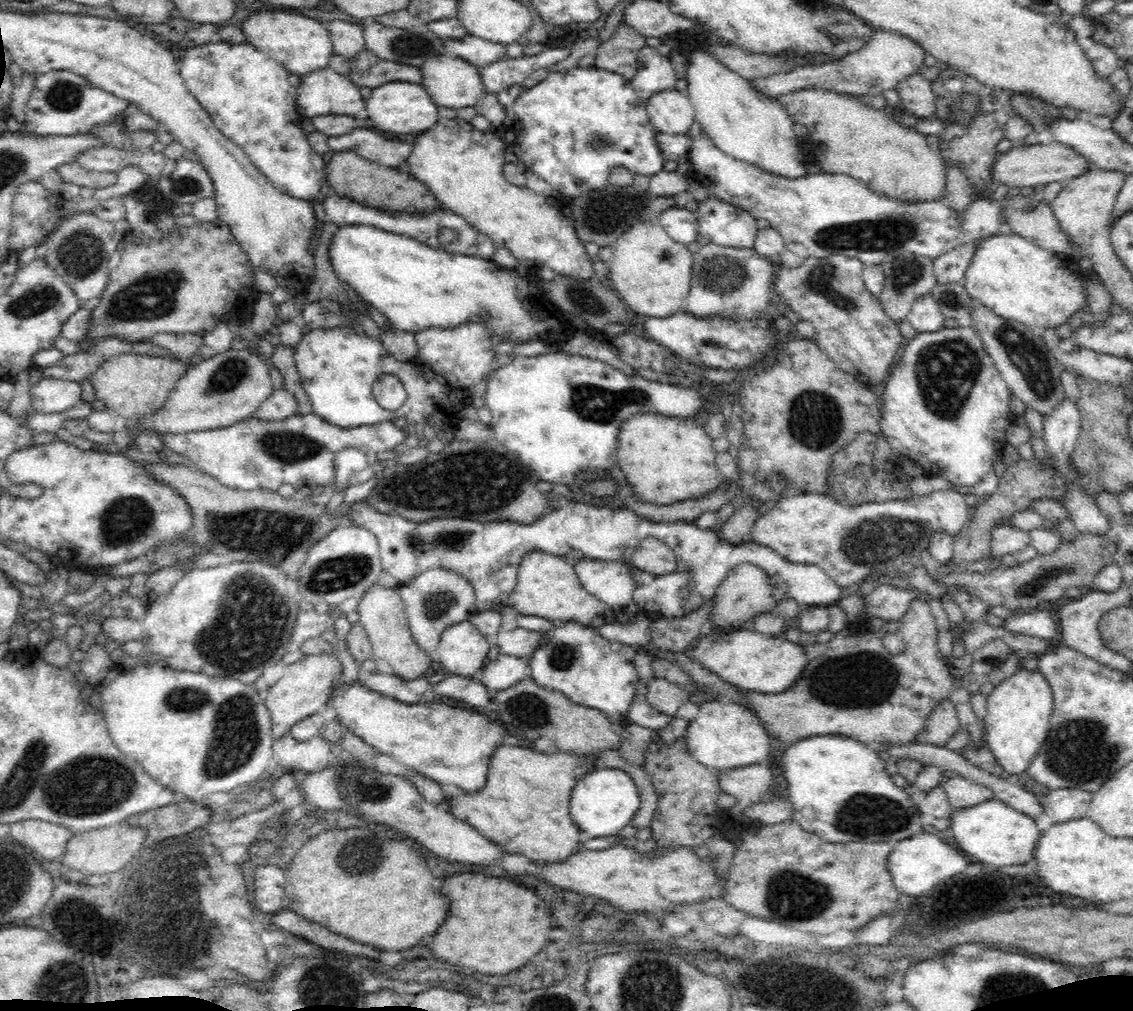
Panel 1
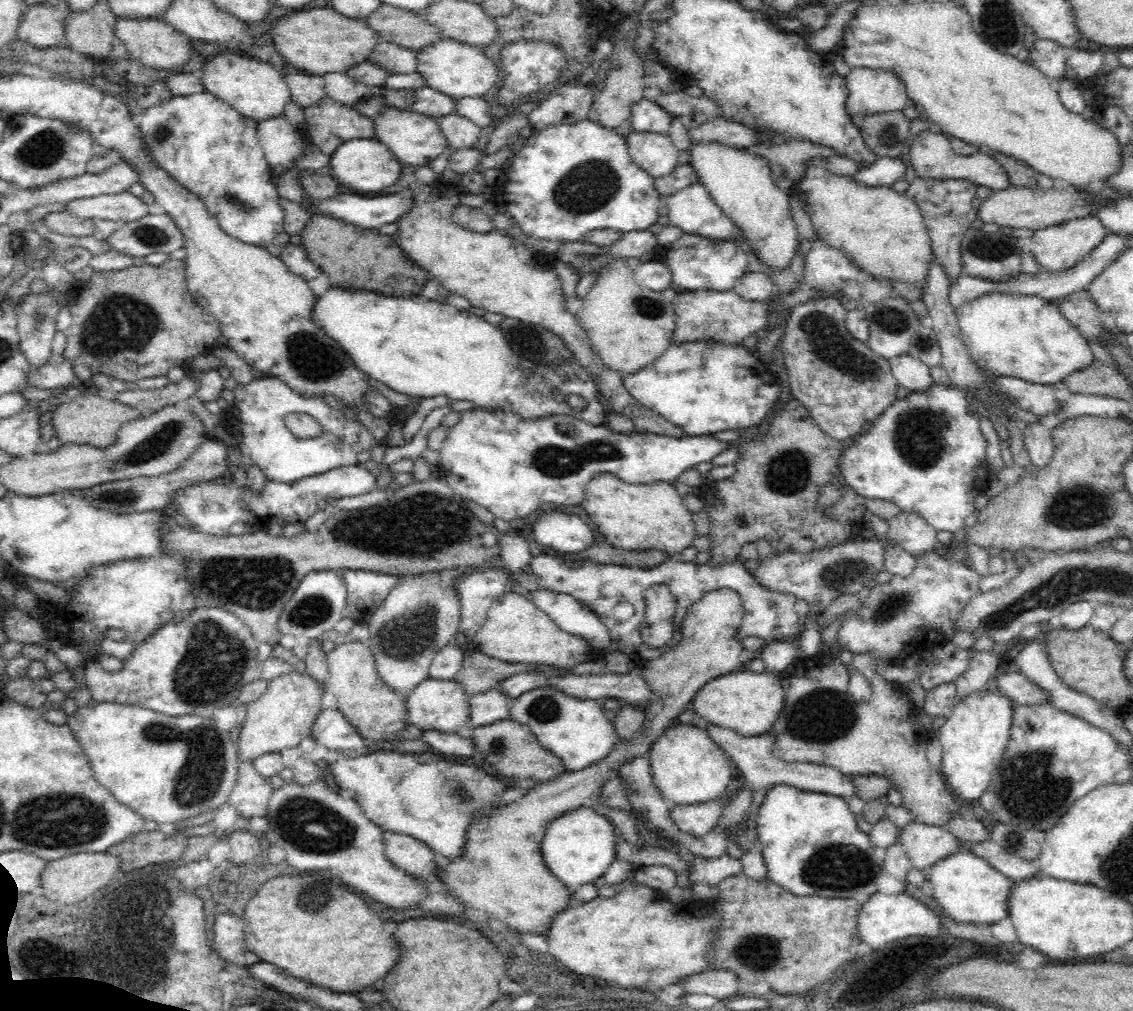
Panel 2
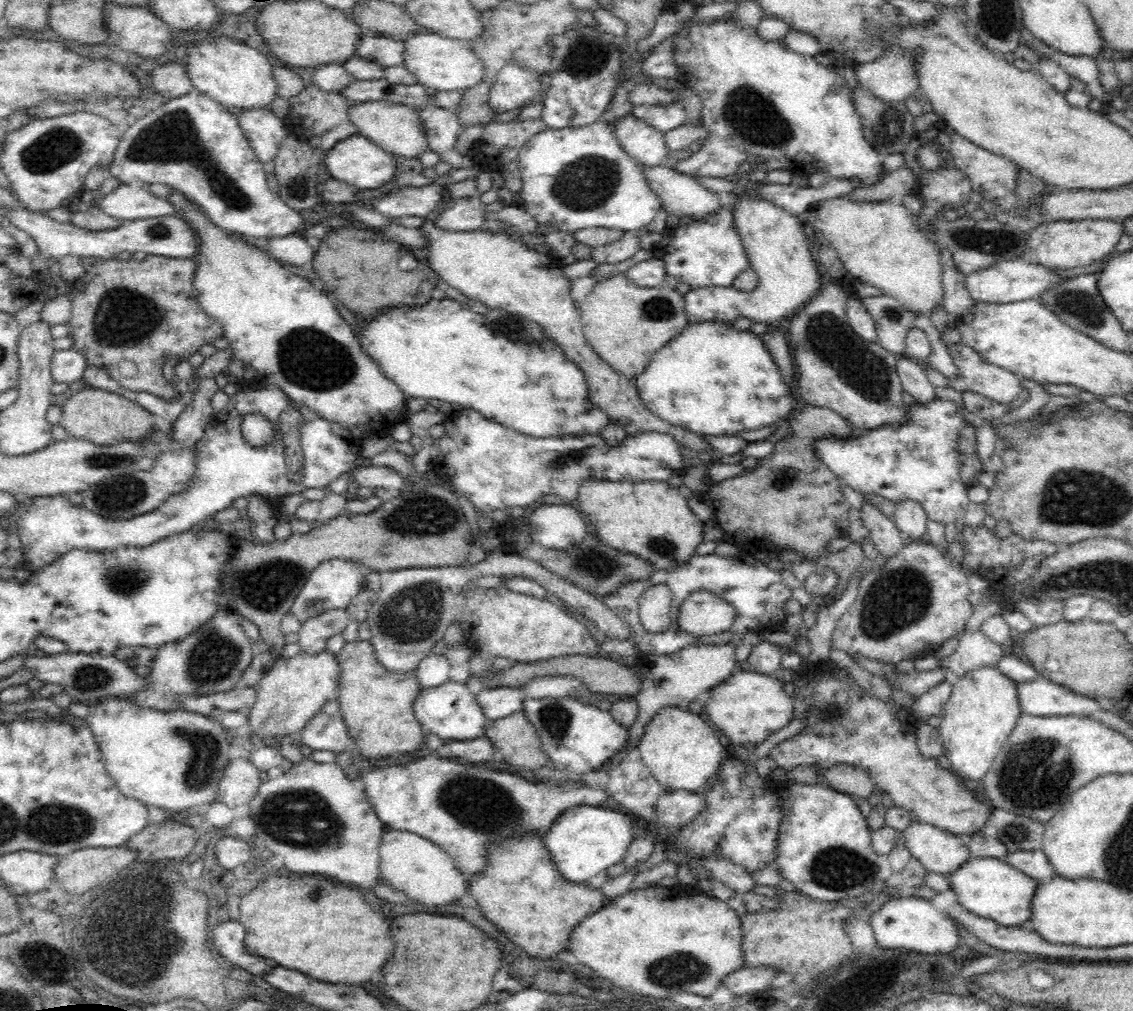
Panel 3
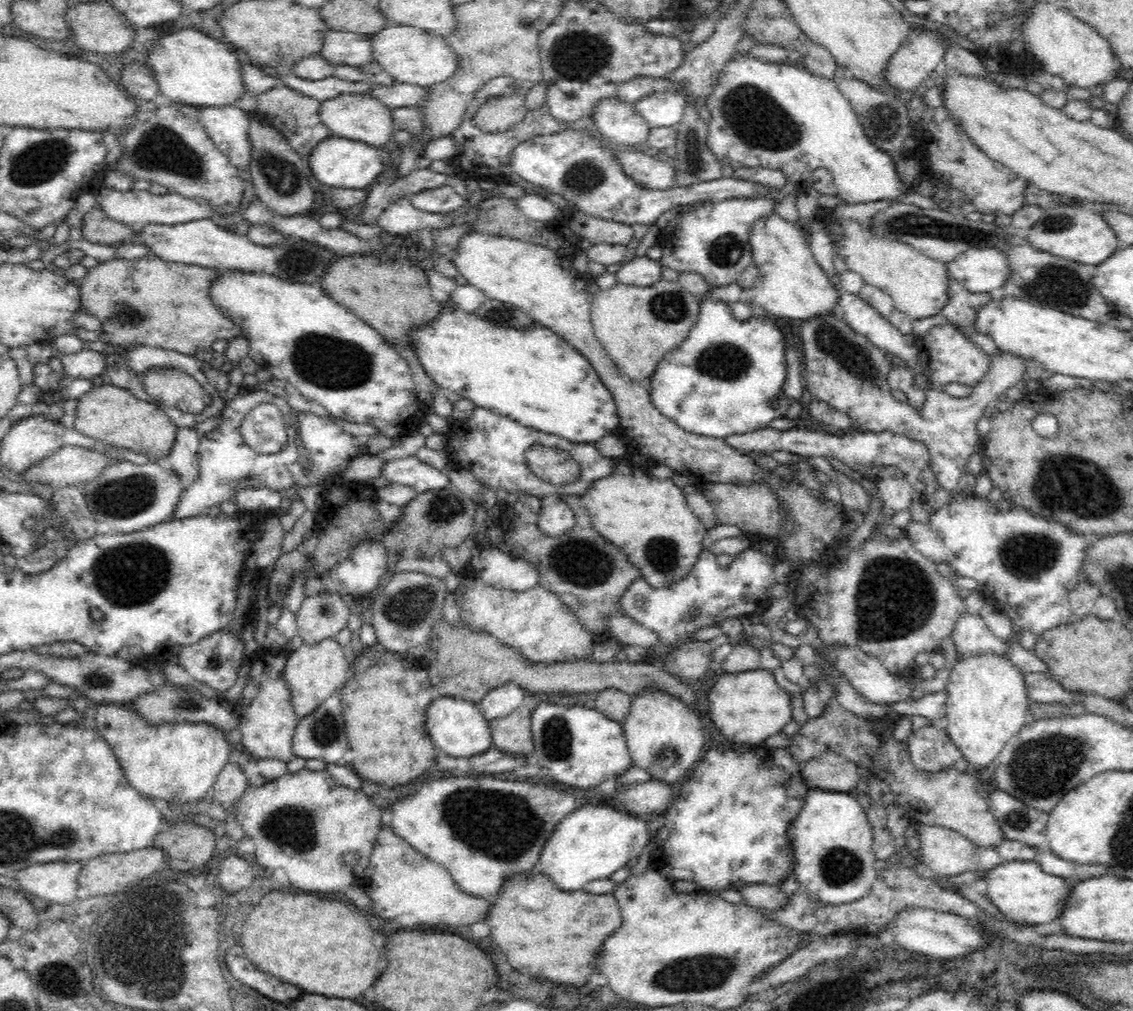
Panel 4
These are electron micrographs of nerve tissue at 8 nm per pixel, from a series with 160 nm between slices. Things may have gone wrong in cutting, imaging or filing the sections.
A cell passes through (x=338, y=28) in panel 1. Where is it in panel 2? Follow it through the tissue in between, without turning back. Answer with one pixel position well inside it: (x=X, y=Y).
(x=305, y=91)

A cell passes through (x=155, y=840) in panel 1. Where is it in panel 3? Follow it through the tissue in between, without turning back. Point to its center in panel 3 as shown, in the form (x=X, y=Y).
(x=158, y=841)

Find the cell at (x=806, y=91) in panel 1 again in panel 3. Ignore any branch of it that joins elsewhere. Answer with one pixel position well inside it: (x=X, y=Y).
(x=879, y=244)

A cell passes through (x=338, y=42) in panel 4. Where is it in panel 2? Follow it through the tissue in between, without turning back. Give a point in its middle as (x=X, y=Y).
(x=392, y=60)

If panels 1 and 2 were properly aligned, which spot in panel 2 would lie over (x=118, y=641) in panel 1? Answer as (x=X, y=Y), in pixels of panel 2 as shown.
(x=84, y=676)

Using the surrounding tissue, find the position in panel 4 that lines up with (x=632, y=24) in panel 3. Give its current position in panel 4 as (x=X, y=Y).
(x=629, y=20)

